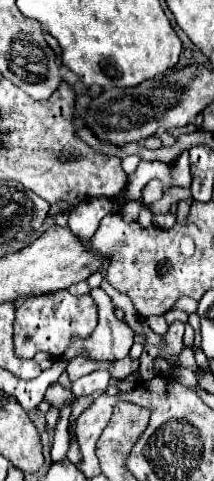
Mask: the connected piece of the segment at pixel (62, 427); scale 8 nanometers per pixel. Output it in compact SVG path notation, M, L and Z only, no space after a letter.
M66 403L60 407L60 417L56 421L56 427L54 427L54 443L52 443L52 461L60 461L66 451L68 451L68 425L70 425L70 413L72 413L72 407Z

